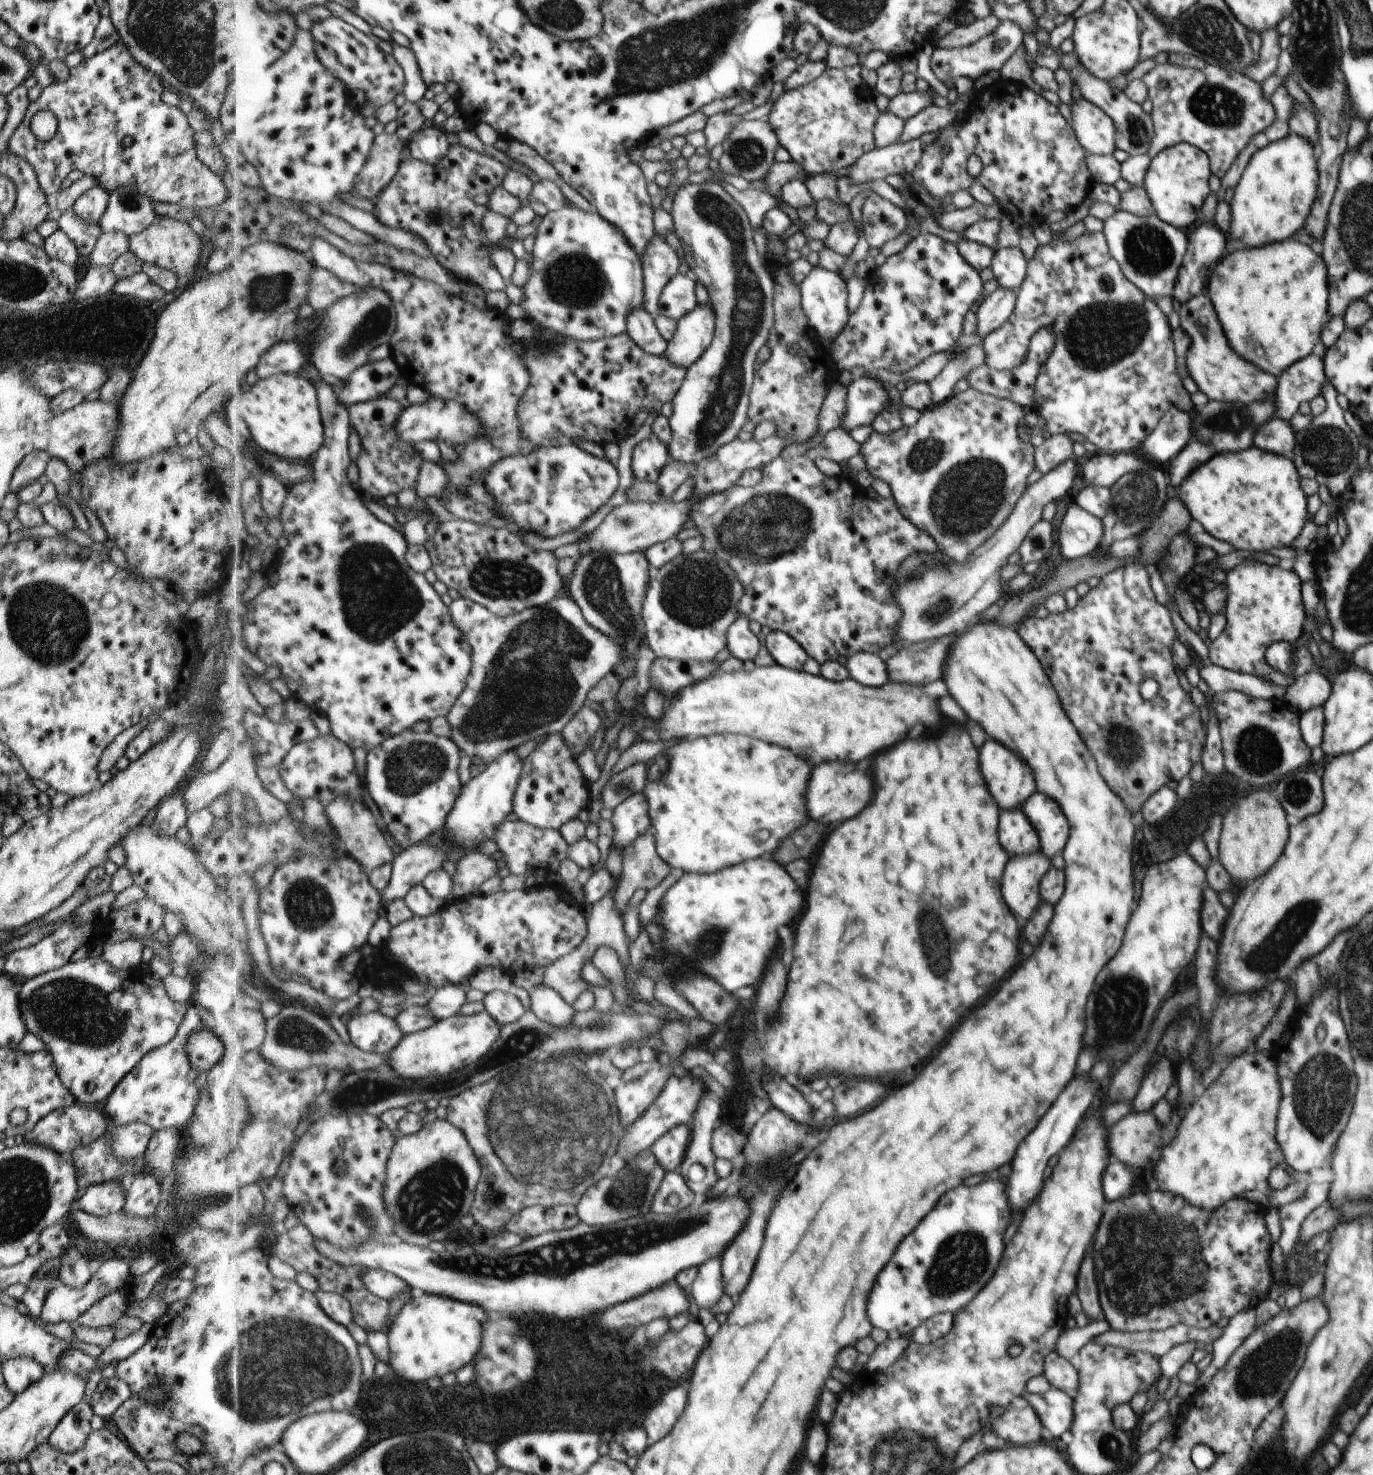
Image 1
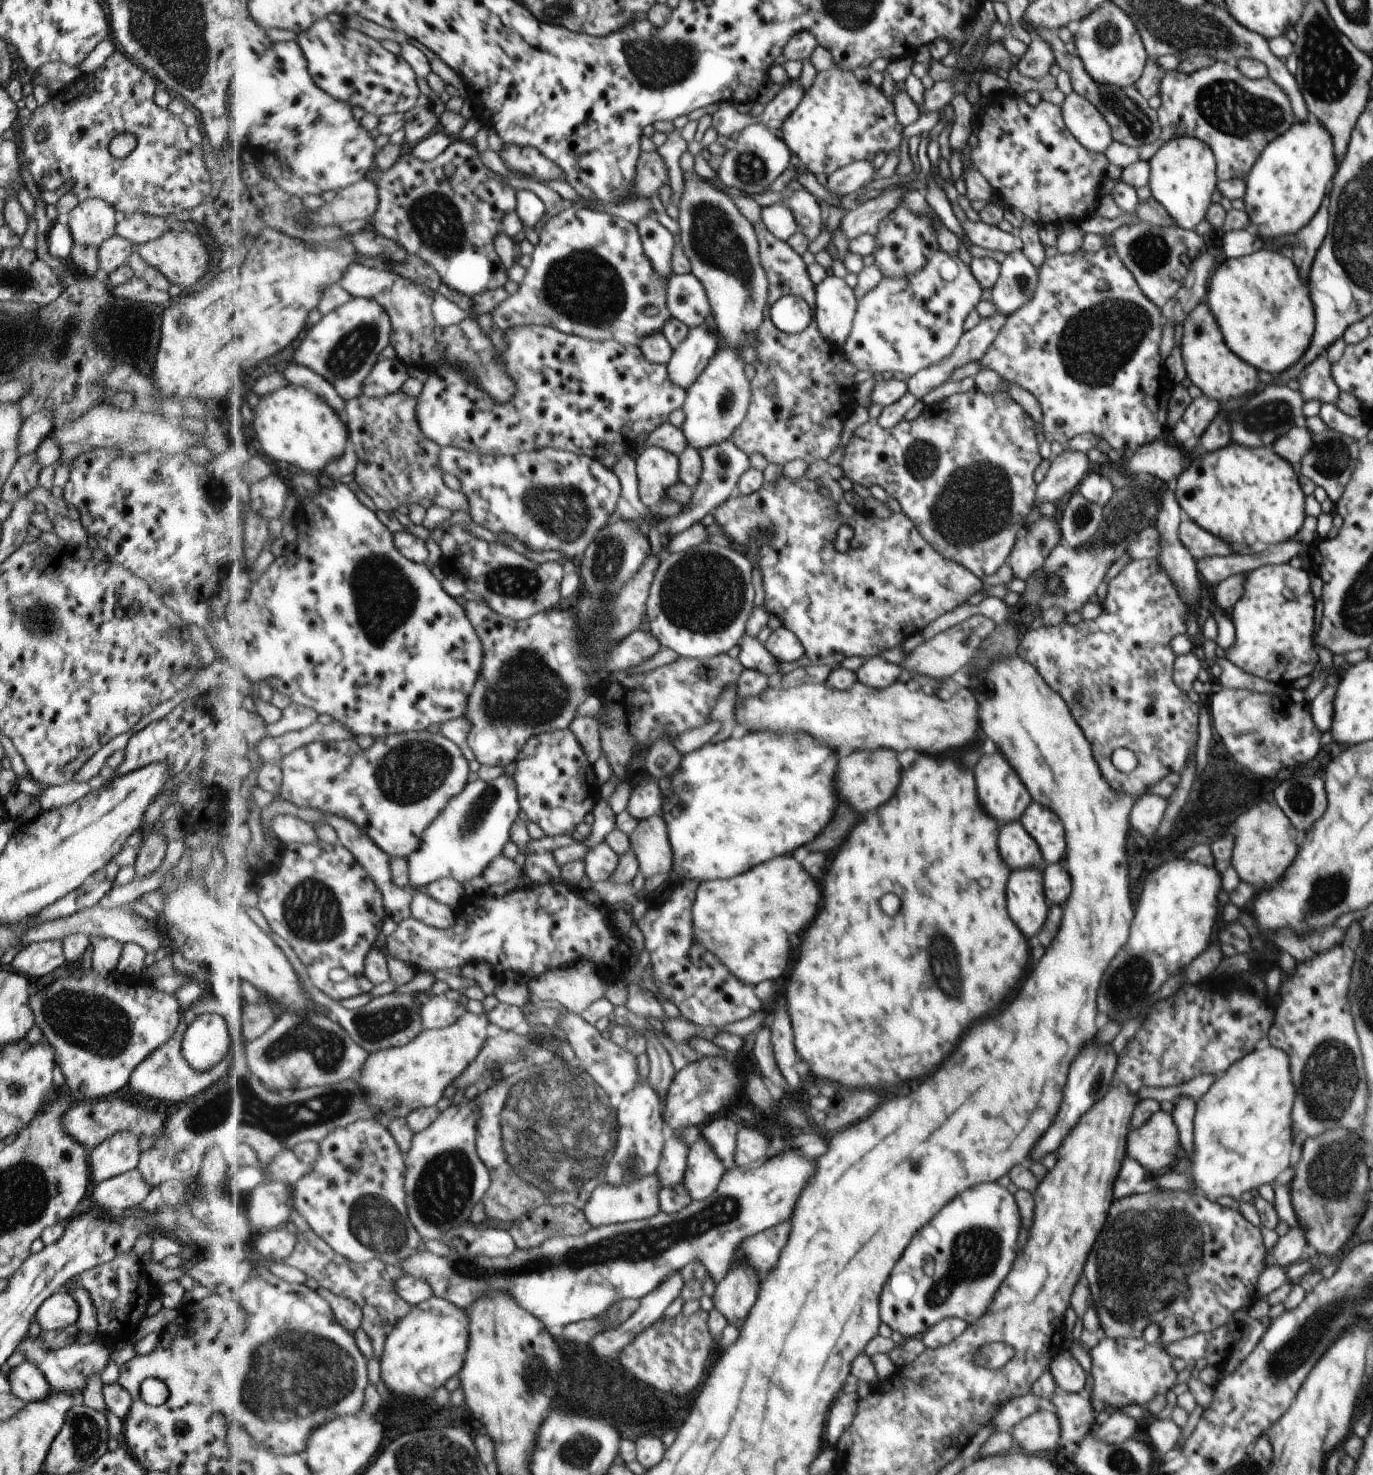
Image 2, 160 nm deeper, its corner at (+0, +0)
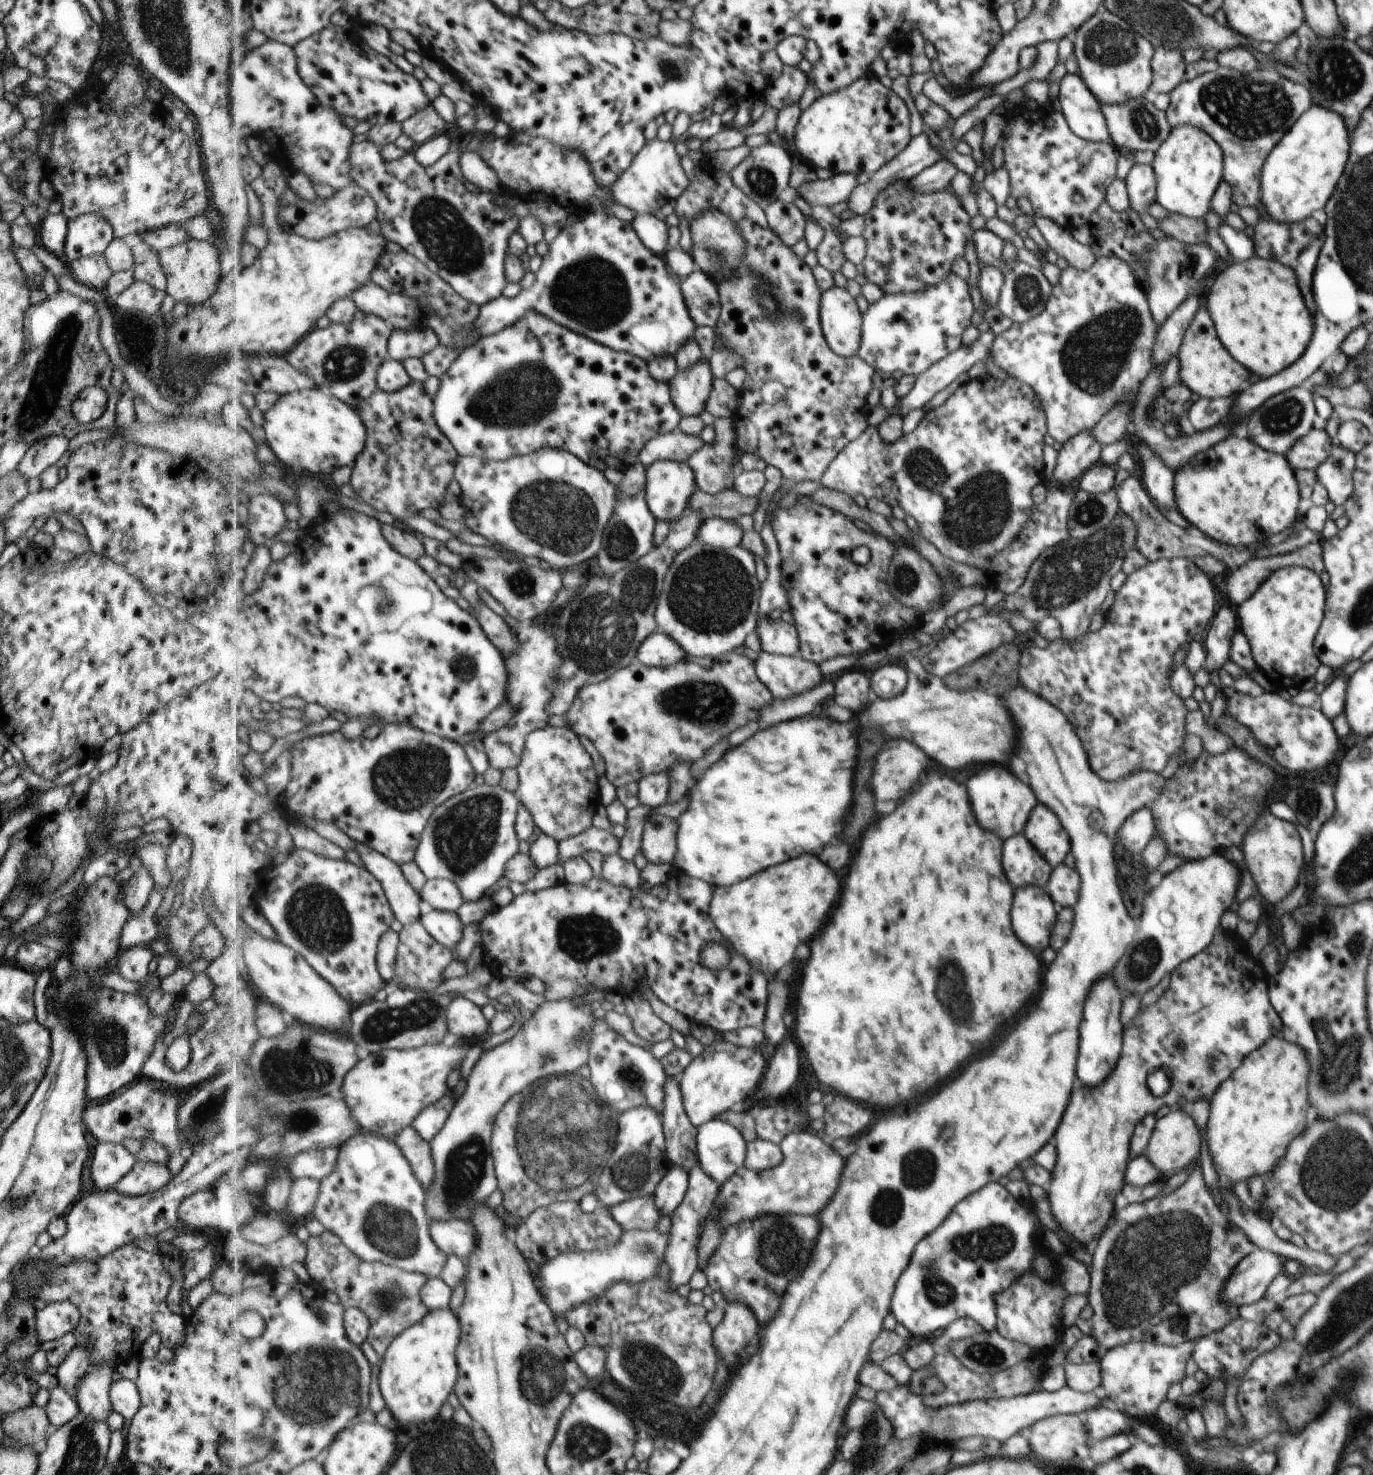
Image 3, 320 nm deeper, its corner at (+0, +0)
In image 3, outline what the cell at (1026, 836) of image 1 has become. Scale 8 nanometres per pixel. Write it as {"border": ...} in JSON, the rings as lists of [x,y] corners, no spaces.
{"border":[[[1023,834],[1002,841],[1003,870],[1014,888],[1035,885],[1045,890],[1053,869]]]}

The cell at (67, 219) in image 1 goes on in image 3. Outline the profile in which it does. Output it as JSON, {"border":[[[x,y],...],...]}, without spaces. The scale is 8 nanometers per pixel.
{"border":[[[103,254],[79,257],[70,262],[69,268],[69,275],[78,283],[99,291],[103,291],[104,284],[112,275]]]}

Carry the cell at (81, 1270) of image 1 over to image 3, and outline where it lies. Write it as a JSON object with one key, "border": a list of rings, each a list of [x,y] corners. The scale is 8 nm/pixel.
{"border":[[[73,1347],[64,1358],[64,1361],[52,1370],[58,1382],[57,1384],[73,1398],[78,1382],[89,1370],[88,1352],[90,1350],[89,1347]]]}

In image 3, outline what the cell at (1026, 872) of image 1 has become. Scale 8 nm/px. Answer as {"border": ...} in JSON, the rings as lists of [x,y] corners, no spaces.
{"border":[[[1025,885],[1014,889],[1015,906],[1011,906],[1011,926],[1031,950],[1047,948],[1049,933],[1055,924],[1054,901],[1041,887]]]}

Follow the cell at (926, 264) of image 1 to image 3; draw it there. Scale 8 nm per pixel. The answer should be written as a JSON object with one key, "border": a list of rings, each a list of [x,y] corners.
{"border":[[[953,272],[938,282],[938,285],[930,286],[921,292],[914,293],[897,293],[894,295],[885,295],[878,303],[869,306],[865,314],[863,314],[863,326],[862,326],[862,345],[858,350],[858,355],[866,360],[872,367],[875,367],[878,372],[887,372],[887,374],[893,374],[895,370],[899,370],[903,375],[918,375],[924,370],[930,368],[931,365],[937,361],[941,361],[943,357],[954,353],[962,344],[962,334],[965,330],[969,329],[971,322],[975,322],[975,294],[971,294],[971,285],[967,282],[967,279],[959,278]]]}

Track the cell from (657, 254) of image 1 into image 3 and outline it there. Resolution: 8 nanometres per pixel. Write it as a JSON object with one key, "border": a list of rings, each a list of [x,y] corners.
{"border":[[[655,213],[649,214],[636,214],[633,218],[636,231],[639,238],[648,246],[651,247],[656,253],[665,255],[669,242],[669,226]]]}

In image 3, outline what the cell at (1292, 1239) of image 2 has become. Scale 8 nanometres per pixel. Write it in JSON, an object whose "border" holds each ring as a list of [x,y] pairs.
{"border":[[[1255,1248],[1238,1262],[1221,1292],[1223,1303],[1236,1309],[1263,1298],[1269,1283],[1283,1272],[1284,1259],[1267,1249]]]}

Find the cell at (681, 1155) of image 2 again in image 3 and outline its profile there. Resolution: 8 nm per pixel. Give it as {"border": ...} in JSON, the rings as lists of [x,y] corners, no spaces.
{"border":[[[671,1166],[658,1189],[654,1192],[655,1204],[663,1217],[672,1216],[685,1200],[690,1188],[690,1174],[683,1167]]]}

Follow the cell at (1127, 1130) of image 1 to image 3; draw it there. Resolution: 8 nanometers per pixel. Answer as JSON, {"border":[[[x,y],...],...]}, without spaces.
{"border":[[[1177,1108],[1154,1122],[1143,1154],[1161,1174],[1171,1174],[1193,1162],[1199,1154],[1199,1146],[1199,1128],[1187,1113]]]}

